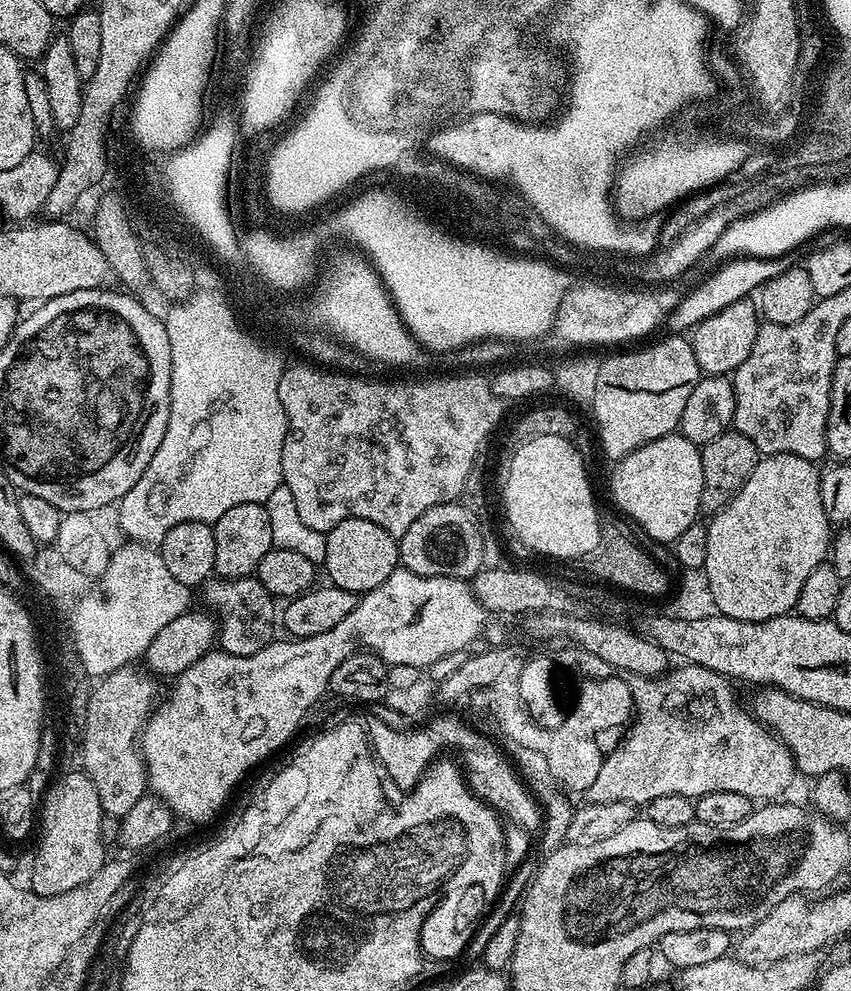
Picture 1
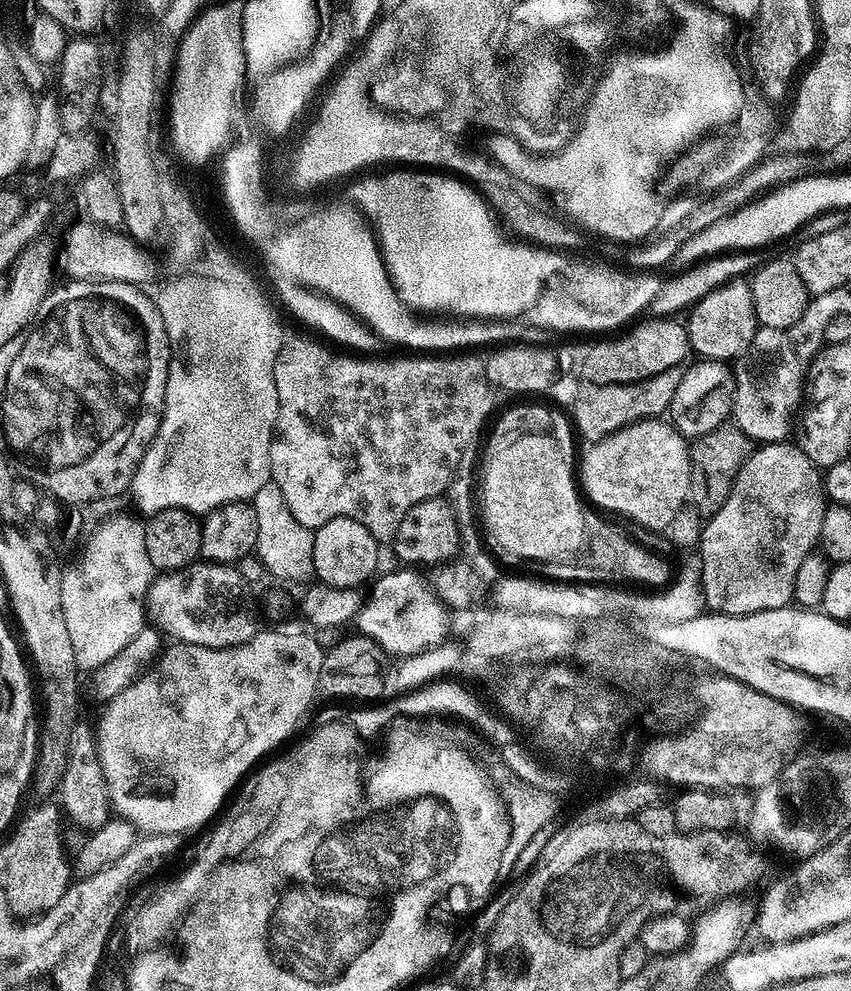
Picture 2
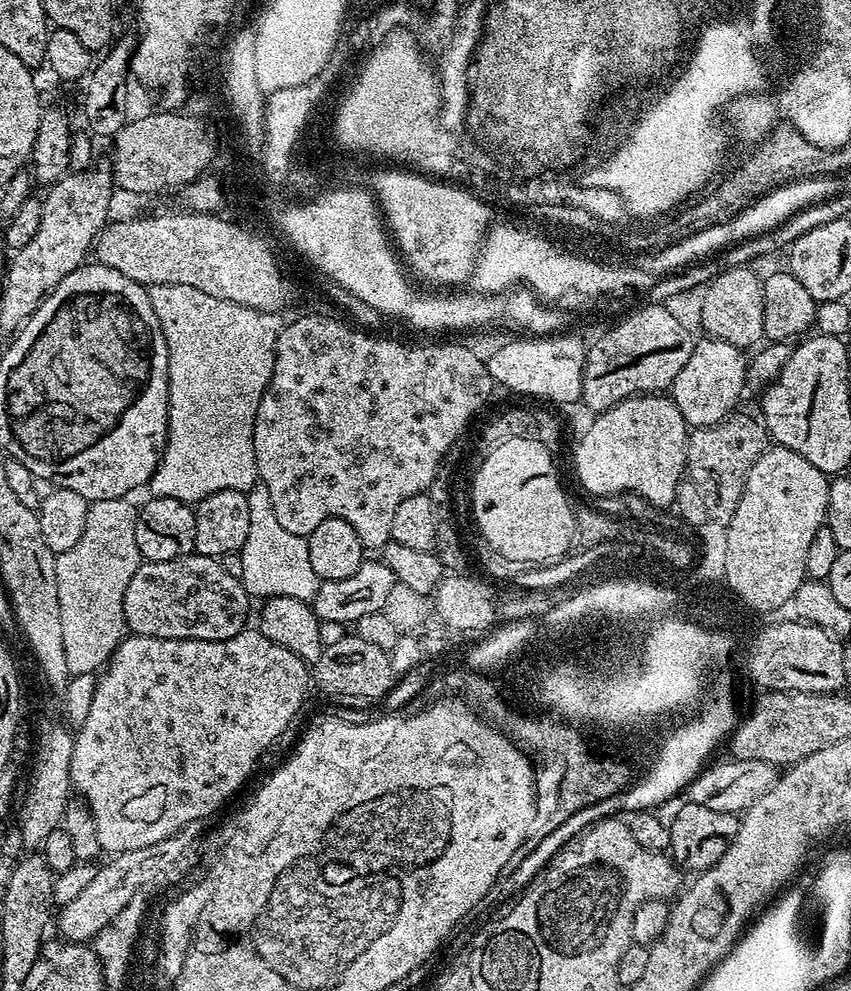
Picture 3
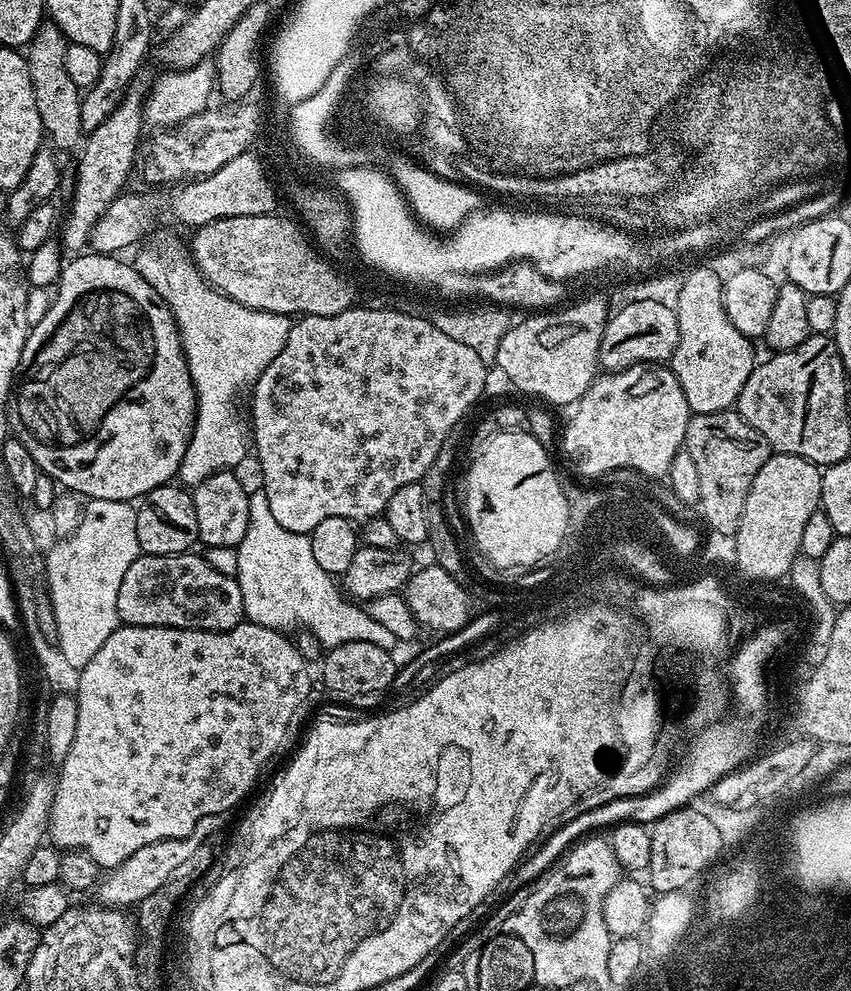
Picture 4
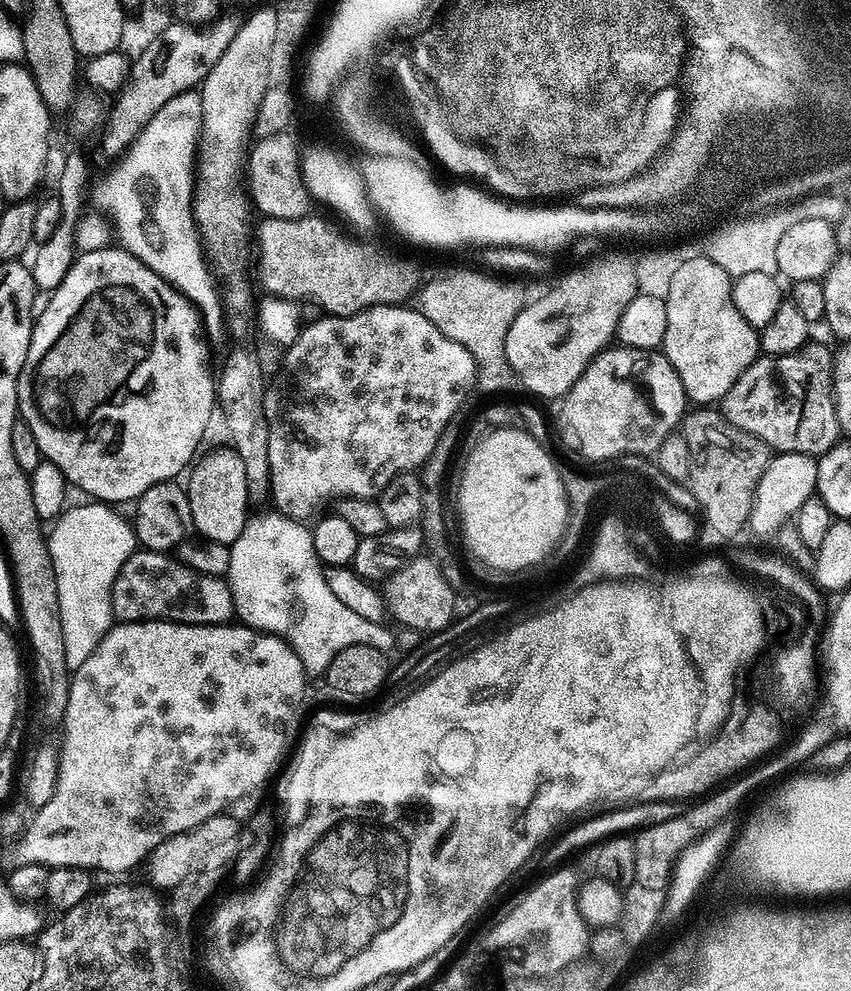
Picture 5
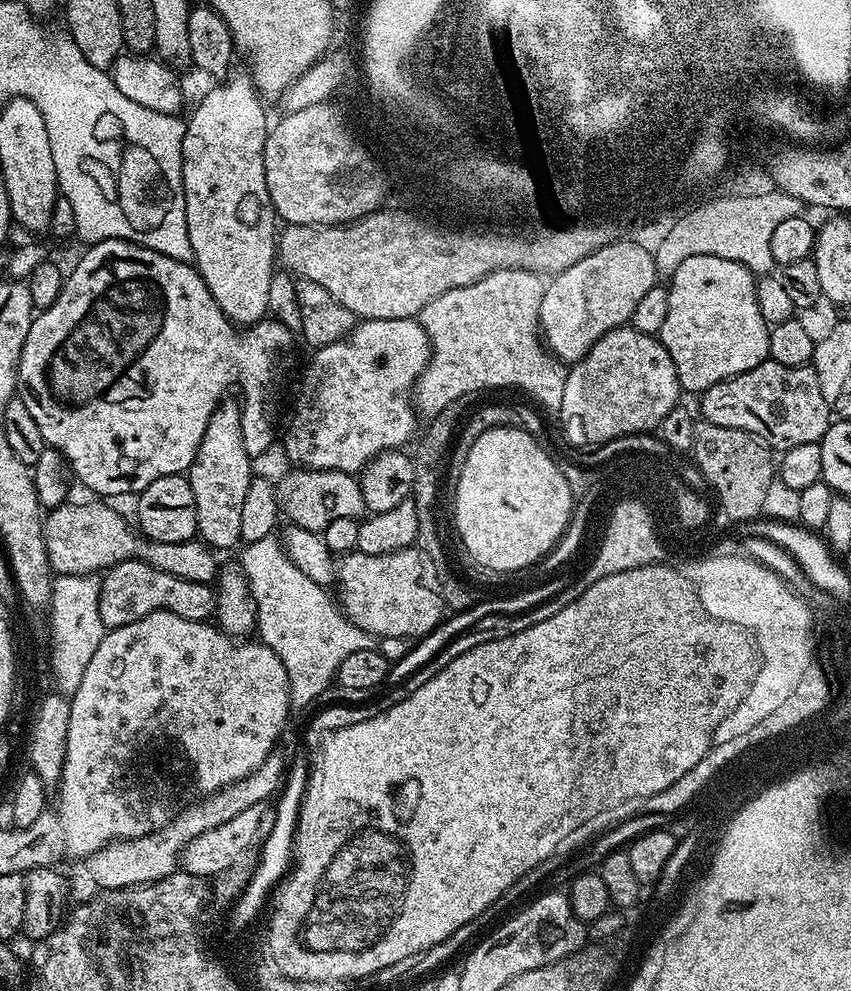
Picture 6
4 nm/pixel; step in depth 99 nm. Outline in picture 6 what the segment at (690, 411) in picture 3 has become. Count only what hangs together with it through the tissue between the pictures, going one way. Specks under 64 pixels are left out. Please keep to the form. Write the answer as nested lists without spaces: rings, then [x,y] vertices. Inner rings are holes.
[[[706,254],[686,258],[674,270],[667,285],[670,310],[666,310],[666,322],[662,324],[658,339],[666,346],[674,362],[678,382],[685,393],[703,394],[710,386],[734,378],[746,370],[754,370],[754,366],[769,359],[770,325],[762,318],[762,310],[758,310],[756,281],[757,277],[746,265],[731,261],[730,258],[710,257]]]

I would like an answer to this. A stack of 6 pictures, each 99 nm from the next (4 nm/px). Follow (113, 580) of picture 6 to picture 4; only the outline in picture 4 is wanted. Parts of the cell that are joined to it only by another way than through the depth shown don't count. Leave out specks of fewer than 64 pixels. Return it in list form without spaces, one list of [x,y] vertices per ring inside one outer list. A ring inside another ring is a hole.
[[[141,554],[118,586],[121,625],[193,628],[203,632],[234,630],[245,619],[242,590],[235,576],[218,574],[203,555],[150,556]]]

